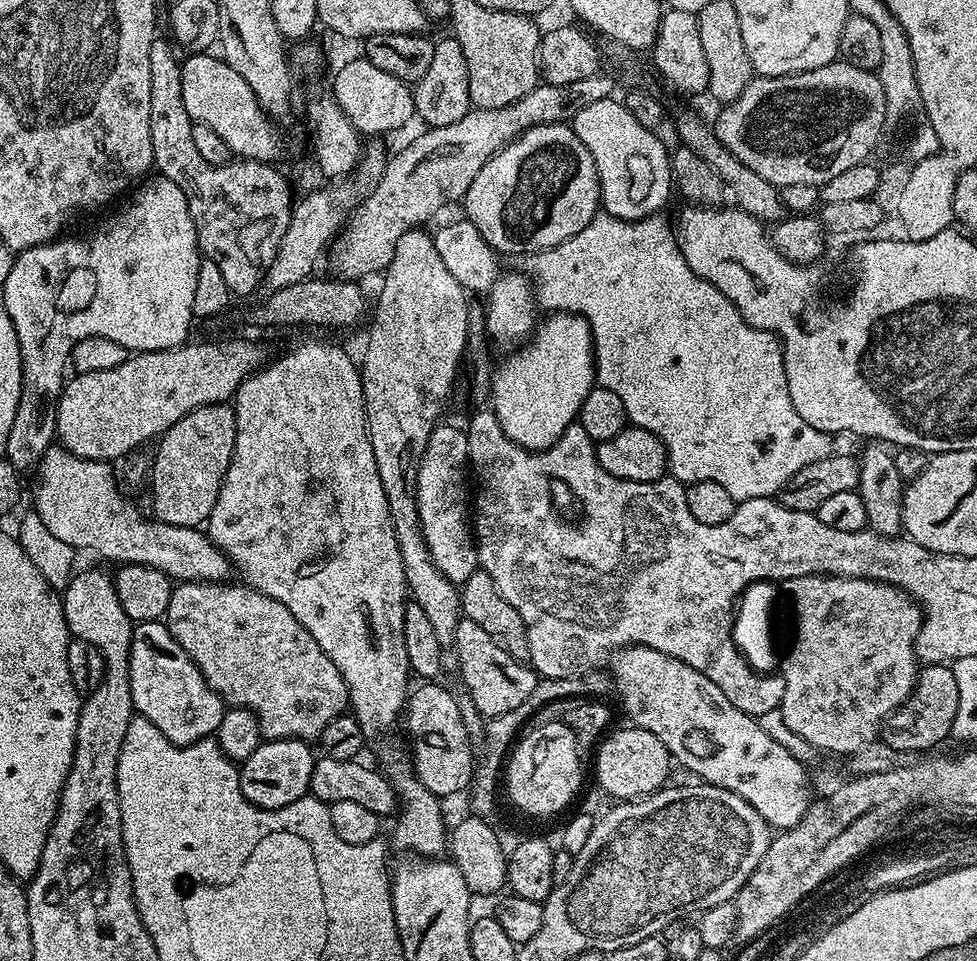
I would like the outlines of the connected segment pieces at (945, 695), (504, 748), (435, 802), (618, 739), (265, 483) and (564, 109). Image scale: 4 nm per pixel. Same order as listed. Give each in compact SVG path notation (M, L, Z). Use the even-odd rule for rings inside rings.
M924 664L917 671L916 684L904 705L898 710L894 710L891 716L885 720L882 739L886 742L886 746L894 746L894 750L919 754L919 752L926 751L927 748L938 747L944 739L947 741L951 737L954 714L958 714L958 681L954 679L951 667L948 664Z
M594 670L579 676L570 678L554 678L546 680L537 679L533 693L530 698L526 698L519 706L514 706L514 710L506 710L506 714L498 714L491 717L486 724L486 737L488 741L484 744L484 761L475 765L472 773L472 783L470 793L472 792L471 811L482 817L489 817L490 810L496 804L496 779L502 776L502 761L509 755L510 749L515 745L518 737L525 731L527 722L531 716L536 716L543 710L547 704L552 704L555 700L564 700L567 696L576 696L572 698L592 698L594 697Z
M392 744L386 745L380 752L380 764L379 767L384 775L394 786L398 801L398 811L394 816L396 829L392 832L393 842L404 851L404 854L415 854L420 858L439 857L445 851L450 835L446 824L444 828L444 812L440 809L441 797L426 790L426 786L422 786L422 782L416 777L416 769L412 766L409 753L405 749L403 752Z
M635 726L609 731L595 749L596 780L616 802L631 802L660 791L669 783L670 757L666 746L654 734Z
M304 340L301 344L296 344L289 350L285 356L280 356L277 360L269 359L264 367L258 372L247 376L242 382L242 386L234 397L234 407L236 410L236 437L234 438L234 454L230 466L226 470L226 478L222 482L222 490L218 494L218 502L214 502L214 510L209 514L206 521L206 534L210 537L220 549L228 555L235 571L240 572L239 579L247 584L249 588L258 590L262 594L266 594L270 598L274 598L278 602L282 602L282 606L286 606L286 610L290 610L290 614L294 614L294 618L298 618L298 622L302 622L302 626L306 626L306 630L310 634L310 638L314 638L314 642L318 642L318 646L322 646L322 650L330 658L330 662L334 662L334 666L338 666L338 674L342 674L342 678L348 687L348 702L350 705L351 715L355 716L358 726L362 726L362 734L365 741L372 742L379 736L384 736L396 724L396 719L401 719L402 713L405 711L408 697L410 695L410 669L408 659L406 658L406 642L402 634L402 622L404 621L404 605L409 599L408 583L406 582L406 574L402 566L402 554L398 546L398 538L396 531L392 525L390 518L390 510L386 502L386 490L382 490L382 478L378 478L378 466L374 462L374 450L370 446L370 438L368 437L368 423L366 422L366 410L364 409L364 391L362 390L362 382L360 381L360 369L357 361L351 360L342 349L336 344L327 344L324 340Z
M605 74L582 78L578 82L566 82L566 86L537 83L530 94L510 102L501 108L473 107L458 122L450 126L438 126L424 130L401 152L391 153L385 163L384 173L377 184L371 185L368 197L360 204L360 209L352 216L352 221L343 225L342 231L332 240L332 268L337 277L353 282L359 276L383 273L394 258L394 246L398 238L412 228L427 225L427 220L435 212L443 210L447 204L463 201L466 190L478 170L490 162L498 150L510 141L516 140L526 130L543 124L568 124L585 106L602 102L613 95L616 84Z

